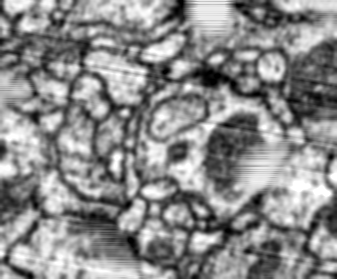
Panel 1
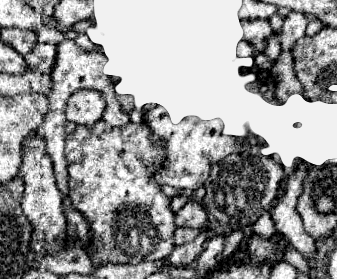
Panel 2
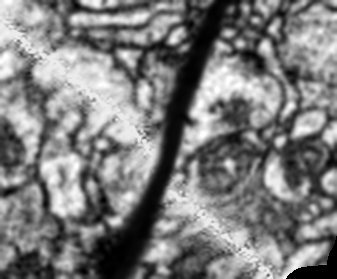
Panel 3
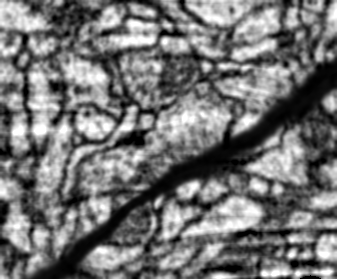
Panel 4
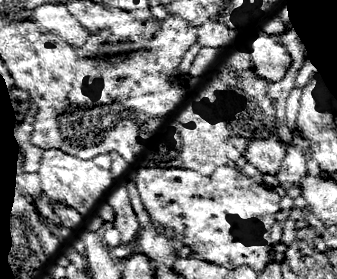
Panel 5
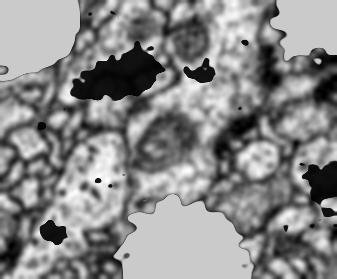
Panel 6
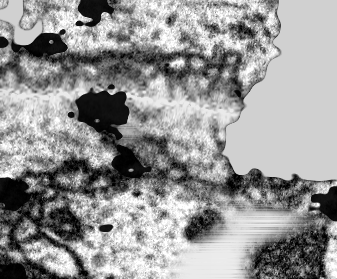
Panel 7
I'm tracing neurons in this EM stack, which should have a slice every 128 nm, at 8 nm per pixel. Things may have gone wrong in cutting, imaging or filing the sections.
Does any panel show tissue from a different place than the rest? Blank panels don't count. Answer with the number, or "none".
7

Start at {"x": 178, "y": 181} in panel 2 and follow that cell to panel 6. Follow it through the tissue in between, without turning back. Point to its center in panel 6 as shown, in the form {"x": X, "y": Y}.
{"x": 88, "y": 194}

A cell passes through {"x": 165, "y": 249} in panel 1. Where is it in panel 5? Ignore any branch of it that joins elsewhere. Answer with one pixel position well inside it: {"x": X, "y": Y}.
{"x": 136, "y": 103}

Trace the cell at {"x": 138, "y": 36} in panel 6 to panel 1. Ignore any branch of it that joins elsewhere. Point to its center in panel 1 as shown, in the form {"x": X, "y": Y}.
{"x": 201, "y": 243}

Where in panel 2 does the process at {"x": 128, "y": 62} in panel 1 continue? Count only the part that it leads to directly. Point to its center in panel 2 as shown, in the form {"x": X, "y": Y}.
{"x": 76, "y": 69}

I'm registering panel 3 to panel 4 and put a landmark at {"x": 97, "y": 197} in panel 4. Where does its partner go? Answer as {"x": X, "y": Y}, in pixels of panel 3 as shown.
{"x": 124, "y": 204}

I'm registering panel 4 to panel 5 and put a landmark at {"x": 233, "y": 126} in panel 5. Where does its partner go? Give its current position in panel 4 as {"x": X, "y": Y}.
{"x": 190, "y": 78}

